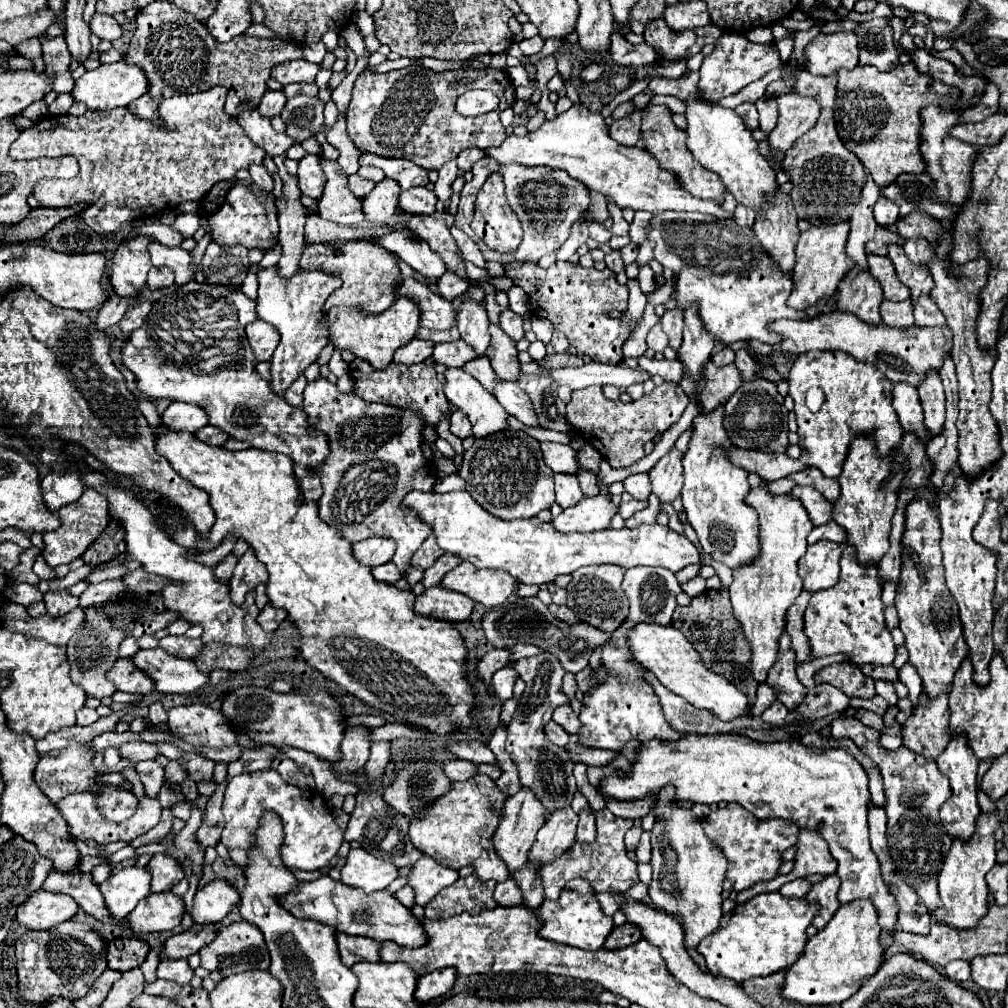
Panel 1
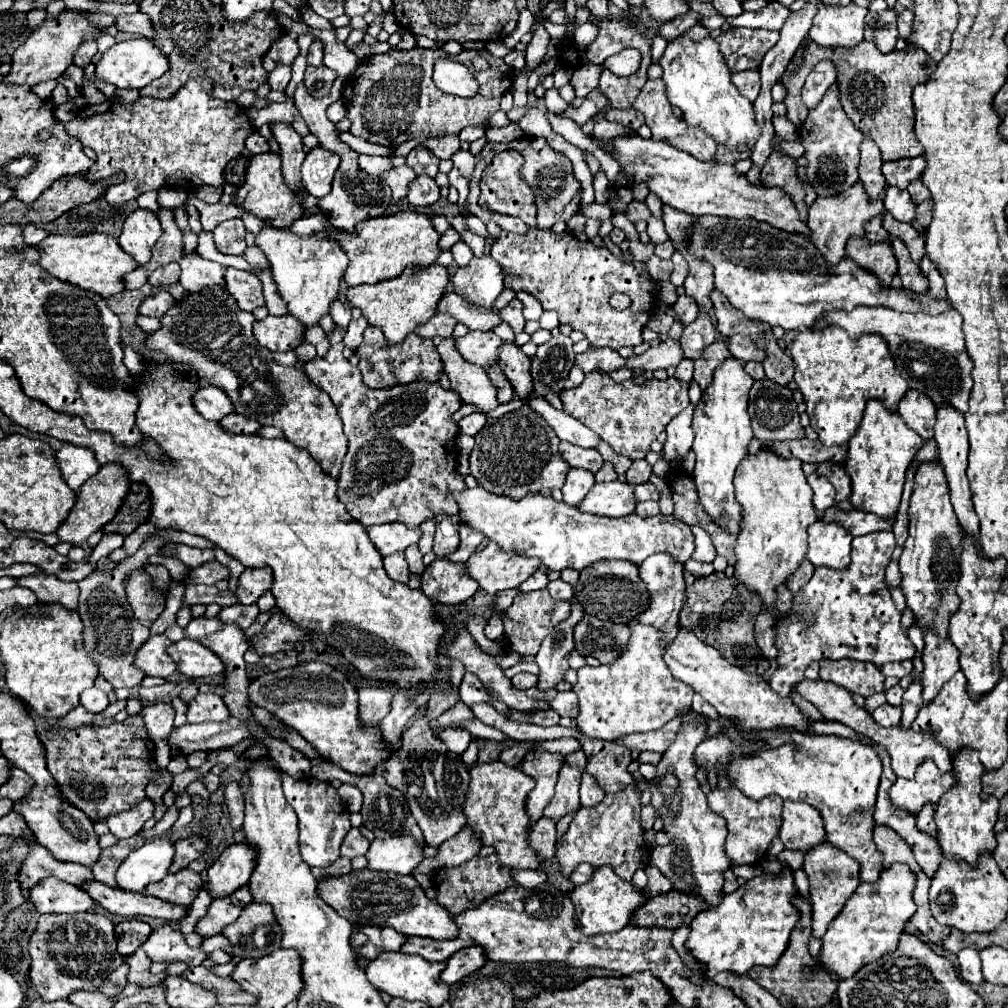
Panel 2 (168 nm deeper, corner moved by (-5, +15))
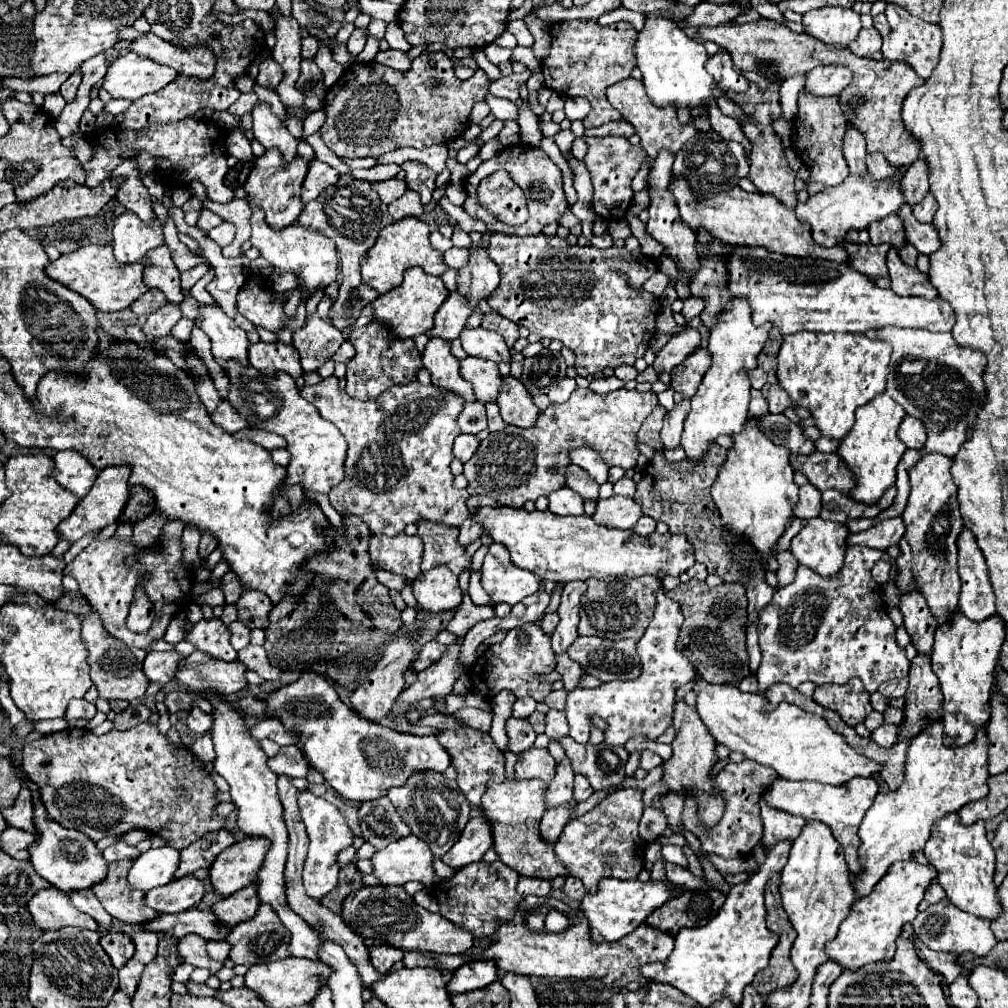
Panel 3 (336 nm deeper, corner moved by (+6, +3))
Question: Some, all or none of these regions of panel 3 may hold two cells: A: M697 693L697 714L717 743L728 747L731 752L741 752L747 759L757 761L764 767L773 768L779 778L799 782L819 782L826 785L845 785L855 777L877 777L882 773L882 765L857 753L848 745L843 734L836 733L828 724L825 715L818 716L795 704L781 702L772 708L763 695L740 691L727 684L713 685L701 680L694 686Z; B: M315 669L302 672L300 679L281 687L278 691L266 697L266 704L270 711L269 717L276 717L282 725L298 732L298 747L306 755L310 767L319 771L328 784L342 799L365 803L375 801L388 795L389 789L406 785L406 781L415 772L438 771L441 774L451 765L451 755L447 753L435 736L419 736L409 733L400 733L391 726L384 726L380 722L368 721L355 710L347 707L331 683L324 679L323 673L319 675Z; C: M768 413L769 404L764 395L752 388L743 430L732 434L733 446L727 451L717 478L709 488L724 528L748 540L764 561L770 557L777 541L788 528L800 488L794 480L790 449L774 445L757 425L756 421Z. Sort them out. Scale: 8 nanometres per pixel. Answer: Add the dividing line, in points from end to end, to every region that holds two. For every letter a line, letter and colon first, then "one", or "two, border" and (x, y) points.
A: one
B: one
C: one

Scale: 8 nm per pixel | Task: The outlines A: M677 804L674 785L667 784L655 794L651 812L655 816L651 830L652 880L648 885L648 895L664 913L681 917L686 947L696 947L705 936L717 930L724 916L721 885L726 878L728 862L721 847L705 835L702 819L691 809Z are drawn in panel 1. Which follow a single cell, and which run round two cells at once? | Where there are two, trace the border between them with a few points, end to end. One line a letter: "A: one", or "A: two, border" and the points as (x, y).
A: one

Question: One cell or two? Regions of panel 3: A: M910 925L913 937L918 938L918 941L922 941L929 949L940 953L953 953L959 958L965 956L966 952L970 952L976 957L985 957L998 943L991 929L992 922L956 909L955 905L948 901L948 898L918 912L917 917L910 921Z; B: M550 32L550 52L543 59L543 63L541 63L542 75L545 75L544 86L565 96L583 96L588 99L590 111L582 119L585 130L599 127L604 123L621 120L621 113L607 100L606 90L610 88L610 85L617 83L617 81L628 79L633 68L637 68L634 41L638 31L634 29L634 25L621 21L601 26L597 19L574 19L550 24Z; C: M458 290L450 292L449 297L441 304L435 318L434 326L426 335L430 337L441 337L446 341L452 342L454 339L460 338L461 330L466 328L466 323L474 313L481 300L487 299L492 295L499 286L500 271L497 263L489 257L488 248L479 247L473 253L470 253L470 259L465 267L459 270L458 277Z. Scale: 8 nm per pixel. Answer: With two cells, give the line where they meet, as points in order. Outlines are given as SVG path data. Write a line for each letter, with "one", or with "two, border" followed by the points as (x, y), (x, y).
A: one
B: one
C: two, border (456, 291), (465, 300), (474, 309)

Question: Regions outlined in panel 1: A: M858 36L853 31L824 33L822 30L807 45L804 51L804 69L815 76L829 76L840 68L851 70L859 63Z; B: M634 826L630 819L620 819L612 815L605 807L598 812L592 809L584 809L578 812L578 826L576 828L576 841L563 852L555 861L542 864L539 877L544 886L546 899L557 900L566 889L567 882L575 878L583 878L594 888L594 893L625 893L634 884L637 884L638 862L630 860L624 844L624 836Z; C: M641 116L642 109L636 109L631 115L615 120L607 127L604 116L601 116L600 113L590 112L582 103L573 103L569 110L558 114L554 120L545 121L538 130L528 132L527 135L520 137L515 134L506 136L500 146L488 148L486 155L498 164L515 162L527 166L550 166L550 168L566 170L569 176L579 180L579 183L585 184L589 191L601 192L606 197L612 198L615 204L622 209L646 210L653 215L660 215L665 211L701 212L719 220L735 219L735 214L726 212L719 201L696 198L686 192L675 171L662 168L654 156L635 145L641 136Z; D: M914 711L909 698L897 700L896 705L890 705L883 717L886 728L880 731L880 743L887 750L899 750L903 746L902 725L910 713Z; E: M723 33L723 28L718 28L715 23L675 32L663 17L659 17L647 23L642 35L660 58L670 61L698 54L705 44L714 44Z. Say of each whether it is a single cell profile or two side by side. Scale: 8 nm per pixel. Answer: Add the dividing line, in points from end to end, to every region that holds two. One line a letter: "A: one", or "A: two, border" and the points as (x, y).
A: one
B: two, border (595, 813), (595, 837), (590, 842), (576, 841)
C: two, border (608, 127), (607, 134), (616, 142), (635, 146)
D: two, border (896, 705), (898, 710), (894, 718), (901, 725)
E: one

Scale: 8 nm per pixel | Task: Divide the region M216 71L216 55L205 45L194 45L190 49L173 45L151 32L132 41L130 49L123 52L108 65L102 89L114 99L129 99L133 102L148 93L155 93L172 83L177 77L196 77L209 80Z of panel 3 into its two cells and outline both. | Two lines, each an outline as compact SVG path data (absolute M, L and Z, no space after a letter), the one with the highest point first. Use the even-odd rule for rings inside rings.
M151 32L132 41L130 51L151 58L156 63L168 65L180 71L182 76L209 80L216 71L216 55L205 45L190 49L173 45Z
M129 49L108 65L102 89L110 93L111 98L133 102L163 89L180 75L177 69Z

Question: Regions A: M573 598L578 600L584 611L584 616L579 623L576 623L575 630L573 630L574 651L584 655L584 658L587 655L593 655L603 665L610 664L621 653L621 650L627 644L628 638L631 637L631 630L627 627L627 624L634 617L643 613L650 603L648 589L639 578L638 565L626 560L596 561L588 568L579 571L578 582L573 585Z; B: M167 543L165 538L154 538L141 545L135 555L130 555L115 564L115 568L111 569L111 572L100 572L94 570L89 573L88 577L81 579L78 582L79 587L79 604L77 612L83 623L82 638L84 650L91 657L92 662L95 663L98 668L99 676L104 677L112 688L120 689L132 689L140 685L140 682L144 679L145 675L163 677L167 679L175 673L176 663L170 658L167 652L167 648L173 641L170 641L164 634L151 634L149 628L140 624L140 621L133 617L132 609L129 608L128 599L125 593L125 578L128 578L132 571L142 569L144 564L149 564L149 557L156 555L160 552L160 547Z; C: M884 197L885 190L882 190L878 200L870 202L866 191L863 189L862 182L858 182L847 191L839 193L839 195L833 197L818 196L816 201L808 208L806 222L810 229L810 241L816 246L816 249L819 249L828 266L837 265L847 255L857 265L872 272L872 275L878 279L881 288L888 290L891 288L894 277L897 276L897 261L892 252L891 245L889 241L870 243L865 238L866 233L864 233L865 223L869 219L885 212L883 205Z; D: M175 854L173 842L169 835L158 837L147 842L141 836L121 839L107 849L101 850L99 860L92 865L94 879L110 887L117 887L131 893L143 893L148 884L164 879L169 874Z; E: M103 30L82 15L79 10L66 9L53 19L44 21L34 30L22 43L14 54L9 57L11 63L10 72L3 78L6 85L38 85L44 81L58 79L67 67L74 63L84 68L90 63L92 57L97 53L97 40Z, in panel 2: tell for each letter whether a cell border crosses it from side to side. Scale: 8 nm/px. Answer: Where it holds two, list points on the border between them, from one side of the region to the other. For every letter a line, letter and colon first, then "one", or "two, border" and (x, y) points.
A: two, border (584, 614), (592, 614), (600, 619), (626, 624)
B: two, border (150, 633), (132, 656), (133, 664), (145, 674)
C: two, border (864, 238), (853, 236), (845, 245), (846, 254)
D: two, border (146, 841), (135, 848), (117, 866), (114, 872), (114, 880), (117, 886)
E: two, border (95, 39), (87, 37), (79, 44), (73, 55), (73, 62)

